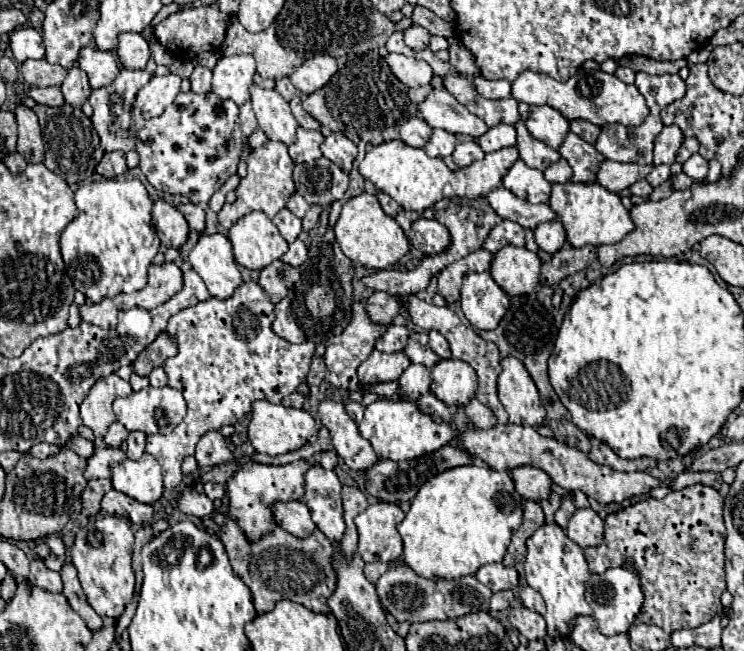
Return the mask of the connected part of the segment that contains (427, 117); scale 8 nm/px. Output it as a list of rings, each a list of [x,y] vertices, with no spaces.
[[[438,76],[432,78],[432,92],[426,96],[424,102],[418,104],[418,112],[428,126],[442,128],[452,134],[468,134],[480,138],[488,130],[486,122],[468,112],[468,108],[462,106],[444,88],[442,78]]]

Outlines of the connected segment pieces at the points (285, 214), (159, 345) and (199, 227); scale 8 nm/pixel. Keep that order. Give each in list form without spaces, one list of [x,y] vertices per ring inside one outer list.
[[[282,208],[274,218],[272,218],[274,226],[280,230],[280,234],[288,240],[294,242],[298,238],[298,234],[302,232],[302,220],[298,216],[294,216],[288,208]]]
[[[168,332],[158,334],[158,338],[138,354],[134,360],[134,372],[140,376],[148,376],[152,368],[162,366],[168,358],[178,354],[178,346],[174,346],[174,338],[170,338]]]
[[[182,204],[182,206],[178,206],[178,210],[186,218],[190,230],[194,230],[198,234],[204,234],[204,230],[206,230],[206,212],[200,206],[196,206],[196,204]]]

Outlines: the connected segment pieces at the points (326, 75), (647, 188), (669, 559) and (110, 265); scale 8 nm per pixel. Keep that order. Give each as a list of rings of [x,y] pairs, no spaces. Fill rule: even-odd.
[[[318,54],[298,66],[298,70],[290,76],[290,82],[304,94],[312,94],[320,90],[336,74],[336,70],[336,60],[330,54]]]
[[[638,180],[638,182],[634,182],[634,184],[630,186],[630,192],[632,192],[634,196],[648,198],[648,196],[652,194],[652,186],[650,186],[646,180]]]
[[[696,484],[680,492],[672,490],[662,500],[648,498],[634,506],[628,506],[620,512],[606,516],[604,542],[600,546],[584,550],[590,572],[602,574],[610,566],[624,566],[628,560],[638,570],[640,580],[642,580],[644,604],[642,604],[640,618],[646,624],[660,626],[668,634],[682,630],[682,628],[694,628],[694,626],[700,626],[712,620],[716,612],[722,612],[720,594],[726,590],[726,580],[724,580],[726,528],[722,520],[722,502],[724,498],[714,488]]]
[[[98,180],[84,181],[76,190],[78,216],[64,228],[60,236],[60,250],[66,264],[66,274],[72,278],[74,288],[82,292],[88,300],[100,302],[102,296],[130,294],[146,286],[146,272],[152,258],[158,254],[160,240],[150,220],[152,200],[140,180]]]

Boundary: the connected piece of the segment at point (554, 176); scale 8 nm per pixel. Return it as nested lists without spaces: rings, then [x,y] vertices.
[[[560,158],[558,162],[554,162],[544,172],[544,176],[546,176],[548,182],[560,182],[560,184],[564,184],[564,182],[570,182],[572,180],[572,168],[570,168],[570,164],[564,158]]]

